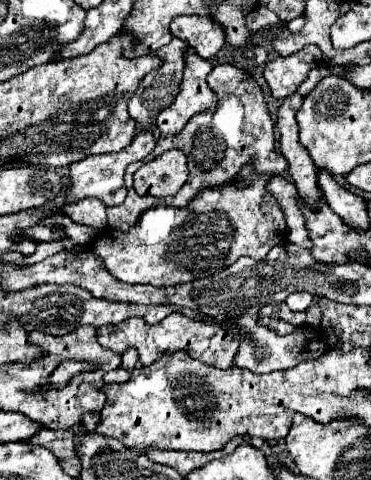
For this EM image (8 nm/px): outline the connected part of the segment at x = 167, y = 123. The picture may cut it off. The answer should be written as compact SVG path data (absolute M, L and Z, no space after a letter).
M185 47L185 71L181 81L181 91L175 97L173 105L161 111L155 121L155 125L163 135L179 133L193 115L217 105L217 97L207 87L205 81L211 69L213 67L209 61L201 59L197 53Z

